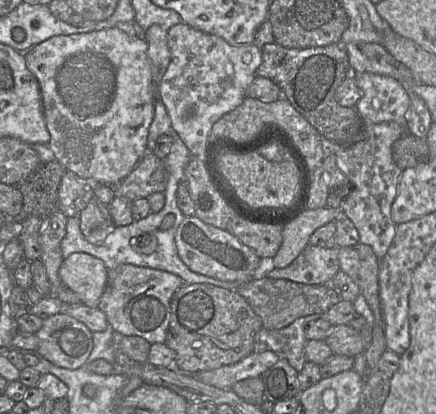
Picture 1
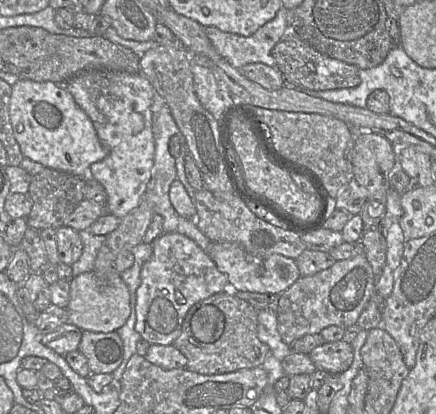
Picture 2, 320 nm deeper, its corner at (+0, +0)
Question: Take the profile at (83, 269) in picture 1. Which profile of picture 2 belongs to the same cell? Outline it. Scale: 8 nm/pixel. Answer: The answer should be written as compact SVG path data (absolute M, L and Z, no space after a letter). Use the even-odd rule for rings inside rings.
M93 271L82 273L70 281L70 299L66 308L68 323L82 331L108 333L121 328L130 315L130 294L120 273L99 278Z

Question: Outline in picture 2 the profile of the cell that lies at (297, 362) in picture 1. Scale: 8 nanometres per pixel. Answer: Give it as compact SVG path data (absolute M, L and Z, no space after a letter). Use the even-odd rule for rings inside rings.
M360 241L354 243L354 245L356 245L356 254L352 258L335 261L331 267L315 275L300 277L286 291L275 298L278 332L284 343L292 345L305 335L320 334L328 326L334 325L347 328L348 326L357 324L361 312L367 303L373 299L373 294L376 290L374 273Z

